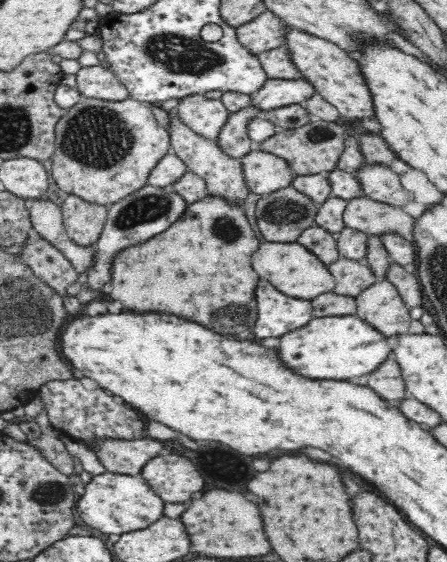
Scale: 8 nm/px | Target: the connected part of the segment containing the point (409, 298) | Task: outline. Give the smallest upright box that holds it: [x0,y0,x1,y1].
[386,263,422,310]

